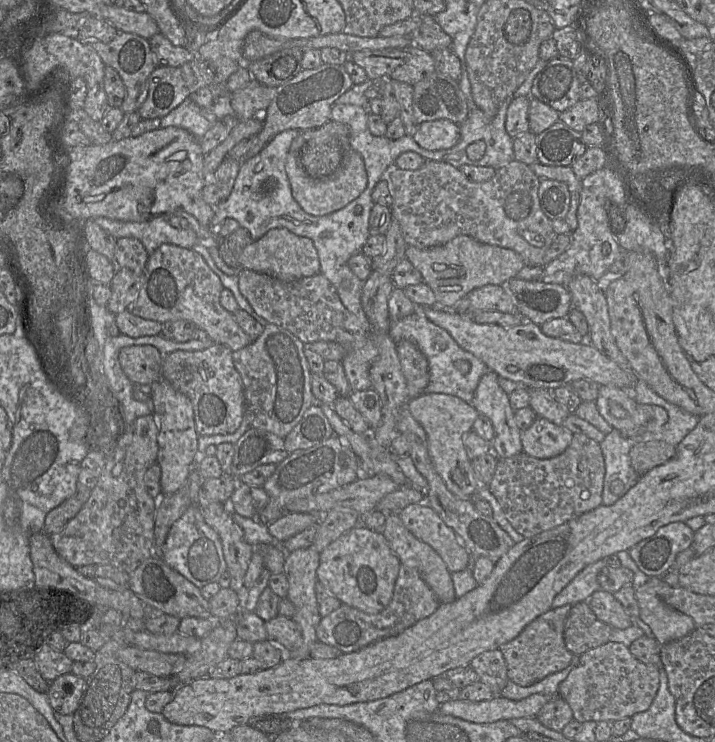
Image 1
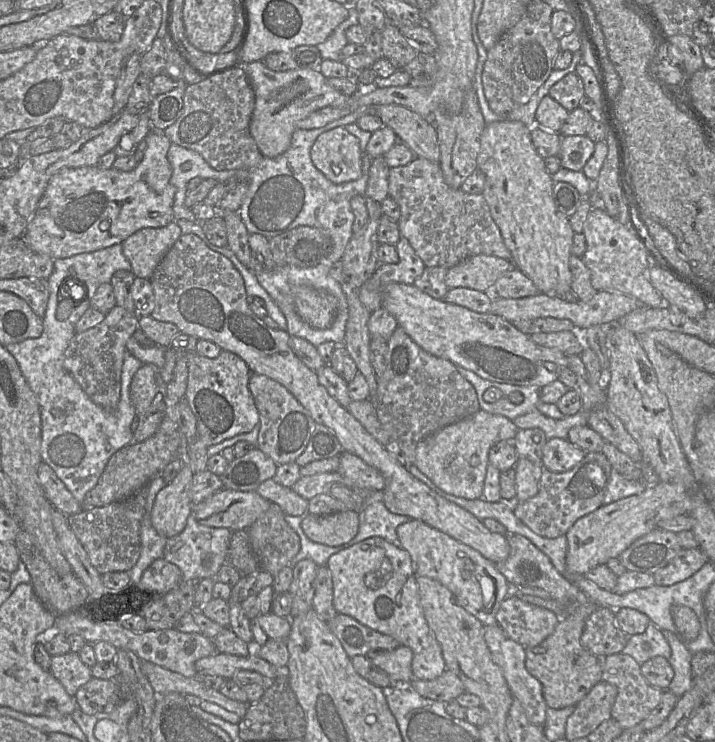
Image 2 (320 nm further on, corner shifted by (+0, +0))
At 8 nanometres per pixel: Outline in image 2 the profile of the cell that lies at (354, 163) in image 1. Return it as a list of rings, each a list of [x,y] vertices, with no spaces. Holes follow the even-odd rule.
[[[335,127],[319,135],[310,155],[315,167],[334,184],[354,181],[362,175],[359,139],[344,127]]]

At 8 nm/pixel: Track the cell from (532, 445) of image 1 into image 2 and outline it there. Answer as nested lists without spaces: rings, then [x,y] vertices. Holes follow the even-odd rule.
[[[551,438],[543,447],[542,465],[552,472],[566,472],[581,462],[585,454],[568,439]]]

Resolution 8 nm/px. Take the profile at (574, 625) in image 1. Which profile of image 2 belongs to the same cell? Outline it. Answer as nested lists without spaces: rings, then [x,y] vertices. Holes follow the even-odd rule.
[[[599,606],[585,622],[581,644],[590,653],[603,659],[621,653],[627,638],[616,624],[615,611]]]

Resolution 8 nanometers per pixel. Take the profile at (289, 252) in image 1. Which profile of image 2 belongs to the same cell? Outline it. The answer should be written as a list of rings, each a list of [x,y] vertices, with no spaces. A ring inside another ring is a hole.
[[[153,128],[145,138],[147,147],[143,159],[131,171],[93,165],[56,172],[21,236],[25,244],[53,260],[68,258],[122,243],[142,228],[164,227],[174,221],[176,189],[170,183],[172,167],[167,159],[172,142],[164,131]],[[103,220],[110,223],[107,231],[99,228]]]

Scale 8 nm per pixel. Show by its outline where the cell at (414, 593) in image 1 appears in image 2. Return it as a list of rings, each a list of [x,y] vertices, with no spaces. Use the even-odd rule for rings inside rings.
[[[337,613],[326,623],[350,658],[365,656],[371,650],[391,650],[400,646],[393,637],[377,632],[345,614]]]

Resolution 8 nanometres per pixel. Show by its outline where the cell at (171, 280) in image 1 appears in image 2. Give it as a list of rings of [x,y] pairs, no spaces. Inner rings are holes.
[[[193,233],[182,234],[164,255],[150,277],[150,281],[154,291],[154,308],[150,315],[152,318],[174,323],[182,333],[194,336],[197,339],[209,340],[222,350],[235,353],[246,362],[252,373],[265,375],[283,385],[310,413],[317,424],[322,424],[335,433],[343,451],[360,457],[366,464],[374,467],[382,474],[385,480],[382,501],[390,512],[421,520],[472,547],[493,563],[500,563],[508,557],[510,546],[506,534],[490,531],[484,526],[482,520],[441,497],[426,484],[415,478],[409,472],[407,466],[400,464],[385,449],[385,446],[370,435],[360,422],[319,383],[317,373],[305,366],[290,348],[288,332],[270,328],[251,311],[247,303],[243,277],[227,257],[211,250],[197,235]]]

